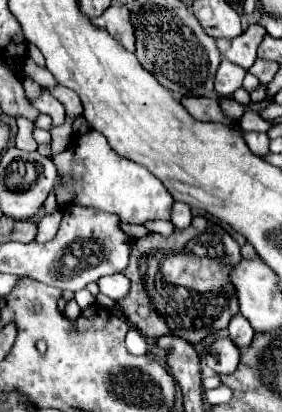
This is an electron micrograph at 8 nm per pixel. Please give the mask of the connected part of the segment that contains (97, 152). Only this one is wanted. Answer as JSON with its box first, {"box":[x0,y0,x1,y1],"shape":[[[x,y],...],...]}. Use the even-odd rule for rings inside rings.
{"box":[52,130,174,224],"shape":[[[96,130],[76,136],[72,144],[52,156],[54,164],[62,172],[64,184],[56,188],[58,204],[78,204],[78,206],[94,206],[102,212],[112,212],[120,216],[120,222],[144,224],[148,220],[170,220],[170,206],[174,200],[170,198],[164,184],[152,176],[144,166],[138,166],[132,160],[120,158],[114,150],[110,150],[106,138]]]}

